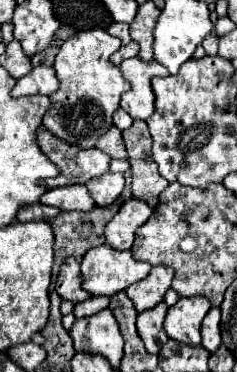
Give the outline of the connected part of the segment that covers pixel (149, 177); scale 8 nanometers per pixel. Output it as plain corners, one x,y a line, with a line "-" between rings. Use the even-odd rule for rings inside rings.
133,120
133,126
123,130
123,140
133,172
133,198
141,198
155,208
159,194
169,182
157,172
157,166
151,160
151,134
147,124
143,120

